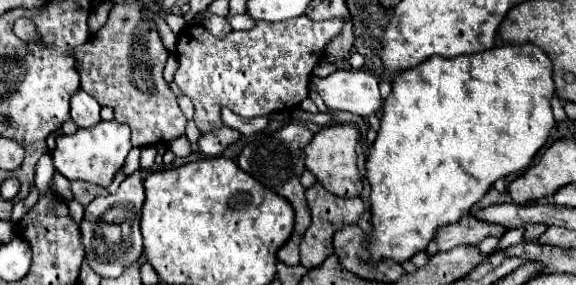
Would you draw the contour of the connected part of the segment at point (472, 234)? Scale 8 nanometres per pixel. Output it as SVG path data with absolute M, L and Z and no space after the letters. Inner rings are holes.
M472 215L462 217L458 223L438 227L434 243L440 251L450 251L462 243L480 243L488 235L502 235L506 229L492 223L480 223Z

